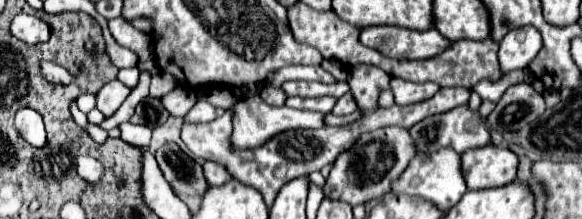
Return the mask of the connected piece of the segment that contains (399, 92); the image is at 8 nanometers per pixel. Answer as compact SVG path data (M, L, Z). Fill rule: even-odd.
M392 78L390 90L394 94L396 104L406 106L406 104L416 104L416 102L432 98L440 90L440 86L436 82L422 82L420 84L420 82L406 82L406 80Z

